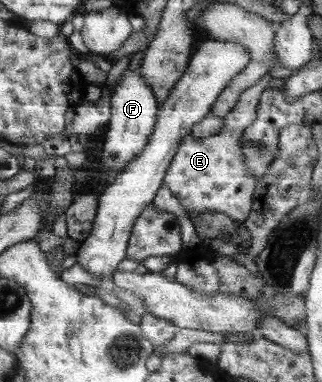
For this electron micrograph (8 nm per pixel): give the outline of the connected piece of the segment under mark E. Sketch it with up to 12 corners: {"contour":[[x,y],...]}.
{"contour":[[275,77],[248,87],[218,135],[190,132],[163,186],[190,219],[245,222],[258,181],[241,139]]}

